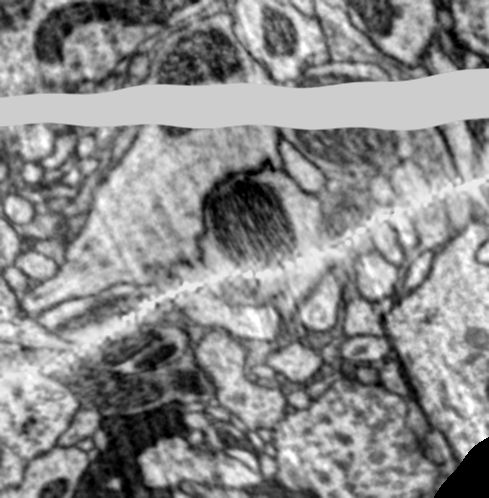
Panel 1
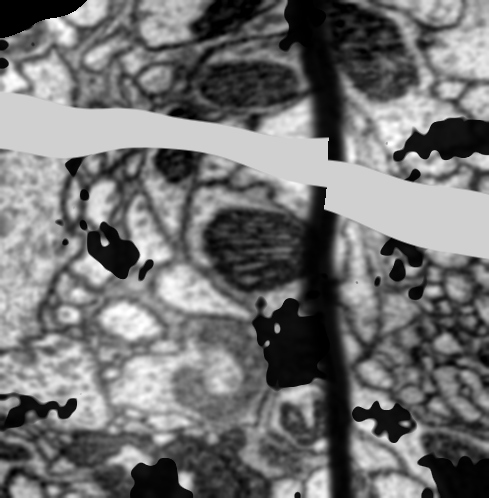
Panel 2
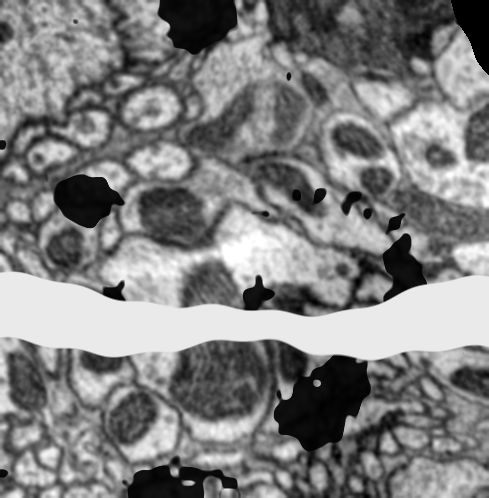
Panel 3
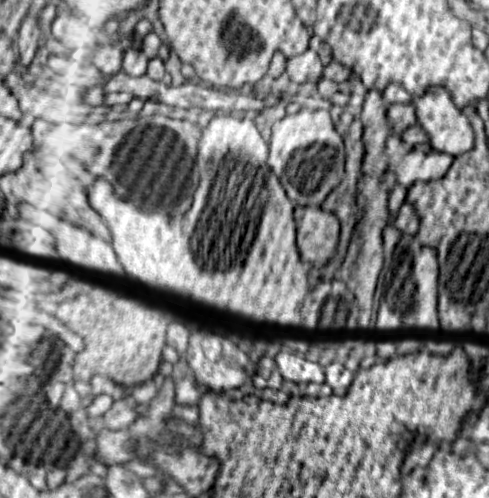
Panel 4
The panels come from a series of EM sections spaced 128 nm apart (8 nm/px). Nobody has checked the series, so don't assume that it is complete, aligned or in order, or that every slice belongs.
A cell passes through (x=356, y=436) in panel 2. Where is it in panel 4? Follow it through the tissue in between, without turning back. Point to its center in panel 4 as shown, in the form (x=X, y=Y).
(x=25, y=186)

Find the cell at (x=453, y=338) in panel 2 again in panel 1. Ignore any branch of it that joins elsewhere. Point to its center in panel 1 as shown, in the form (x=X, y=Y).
(x=15, y=205)

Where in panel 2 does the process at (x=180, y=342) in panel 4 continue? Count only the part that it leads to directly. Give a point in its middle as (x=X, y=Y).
(x=162, y=344)

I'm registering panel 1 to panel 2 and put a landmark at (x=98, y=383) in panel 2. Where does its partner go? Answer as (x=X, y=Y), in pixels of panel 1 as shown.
(x=314, y=430)

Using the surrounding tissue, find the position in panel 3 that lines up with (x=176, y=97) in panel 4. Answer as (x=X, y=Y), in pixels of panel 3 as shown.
(x=290, y=447)

